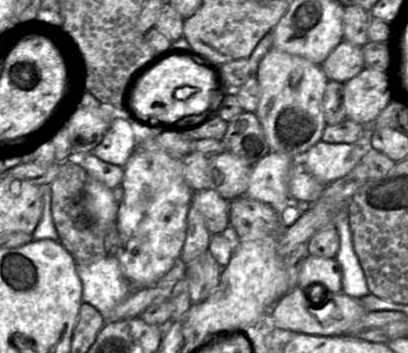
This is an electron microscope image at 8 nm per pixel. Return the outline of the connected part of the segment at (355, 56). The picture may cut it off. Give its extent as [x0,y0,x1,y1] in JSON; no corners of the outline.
[321,40,365,81]

